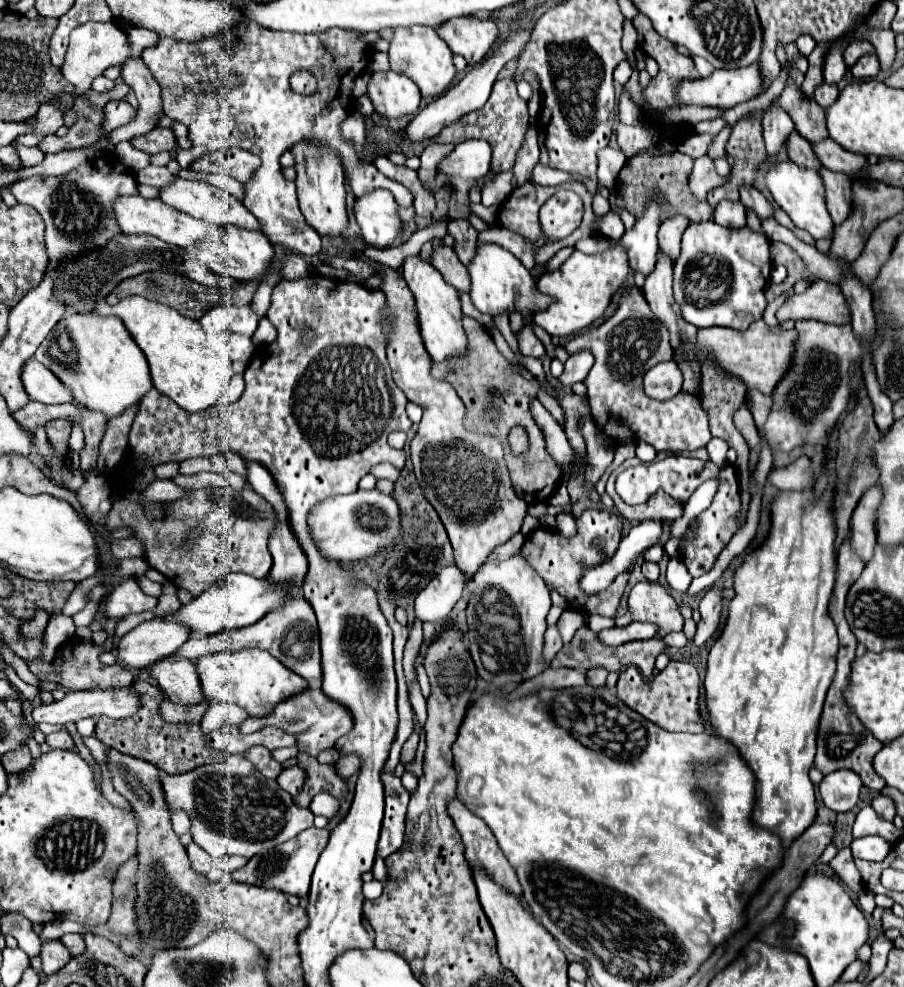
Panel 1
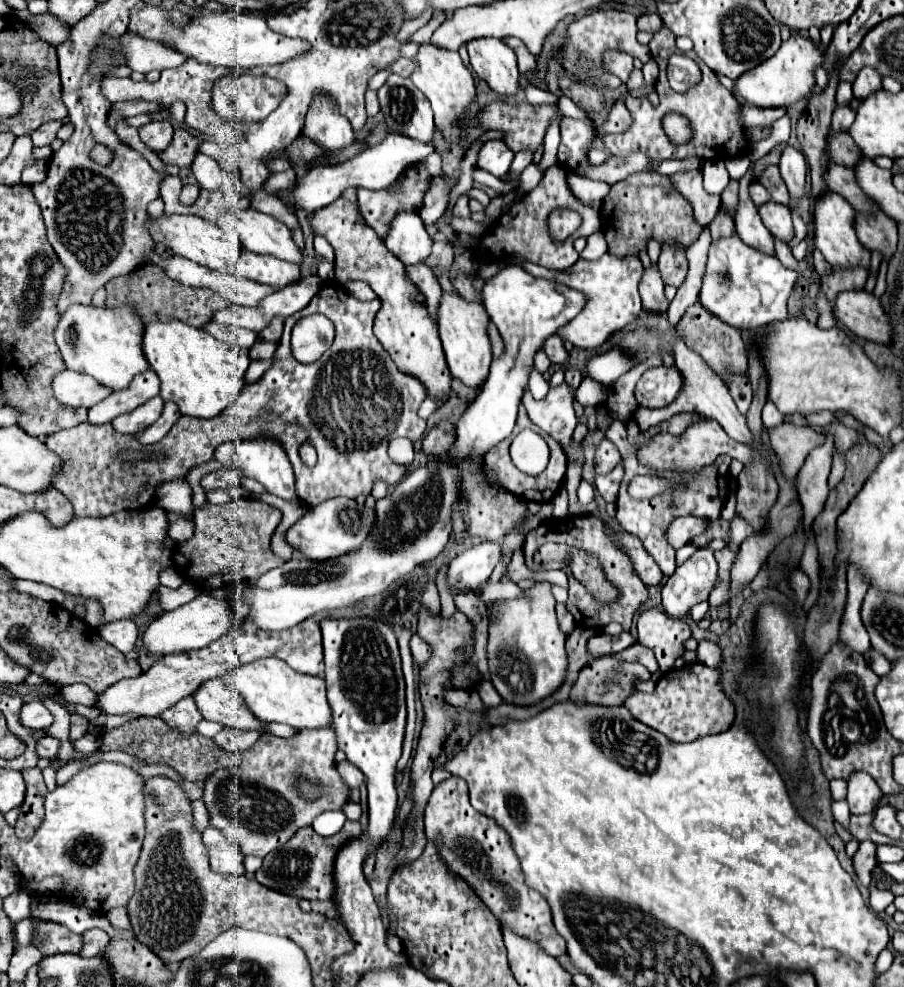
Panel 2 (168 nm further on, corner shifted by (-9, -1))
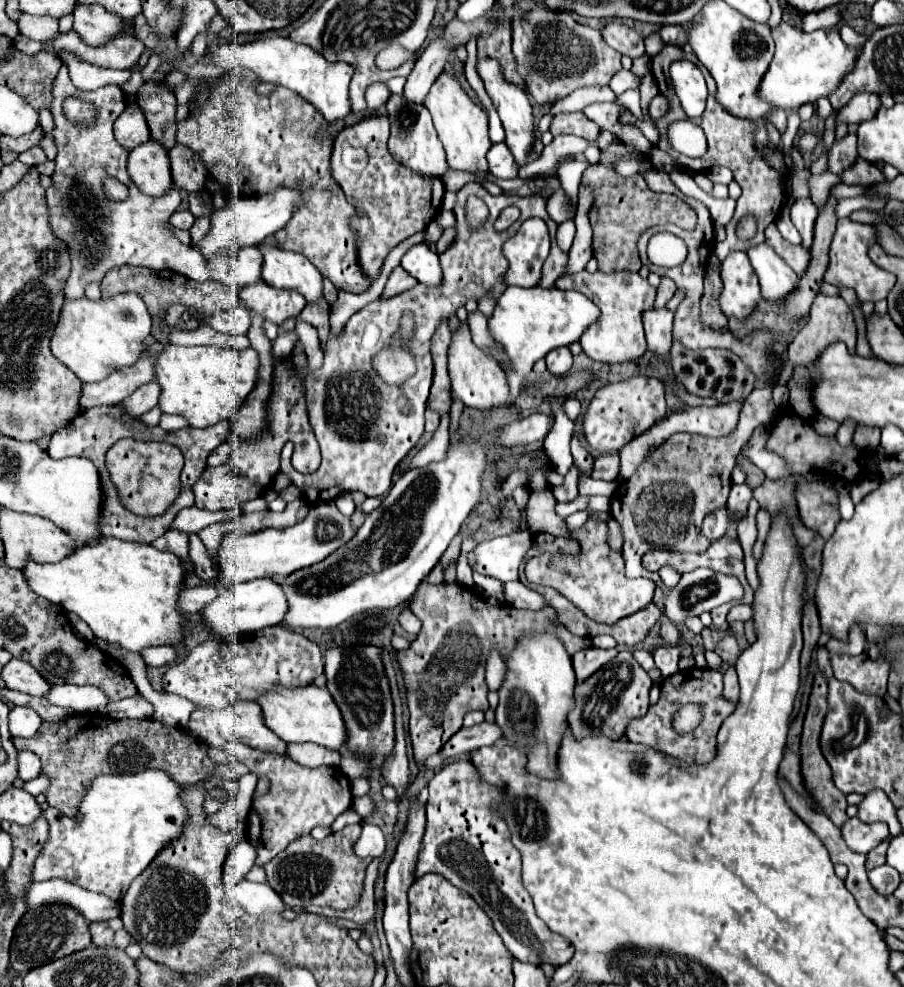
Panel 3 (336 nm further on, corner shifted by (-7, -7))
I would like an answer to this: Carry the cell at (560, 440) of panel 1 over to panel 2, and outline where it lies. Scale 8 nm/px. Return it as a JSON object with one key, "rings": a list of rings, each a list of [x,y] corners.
{"rings":[[[537,370],[531,372],[531,378],[529,378],[529,390],[531,390],[533,398],[537,398],[537,400],[541,400],[541,398],[547,394],[547,390],[549,390],[549,384],[545,382],[545,378],[543,378]]]}

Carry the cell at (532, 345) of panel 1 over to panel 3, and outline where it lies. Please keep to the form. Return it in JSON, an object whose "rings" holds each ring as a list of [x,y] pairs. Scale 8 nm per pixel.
{"rings":[[[565,346],[551,350],[551,352],[545,356],[545,360],[547,360],[547,370],[549,370],[551,374],[557,374],[557,376],[567,374],[569,368],[571,368],[571,364],[573,364],[573,356],[571,356],[569,348],[565,348]]]}

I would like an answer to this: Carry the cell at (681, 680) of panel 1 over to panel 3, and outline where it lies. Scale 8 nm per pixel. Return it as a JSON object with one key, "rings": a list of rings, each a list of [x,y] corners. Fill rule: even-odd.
{"rings":[[[687,668],[679,670],[677,674],[665,678],[661,682],[661,698],[657,704],[649,706],[647,714],[639,720],[631,720],[627,726],[625,736],[631,742],[641,742],[651,748],[657,748],[661,752],[667,752],[669,756],[675,756],[685,762],[697,762],[705,764],[715,758],[715,734],[721,728],[721,722],[735,710],[735,704],[721,696],[723,690],[723,678],[721,672],[709,670],[709,668]],[[683,704],[699,704],[701,706],[701,722],[697,728],[693,728],[689,734],[679,734],[673,730],[673,716]]]}

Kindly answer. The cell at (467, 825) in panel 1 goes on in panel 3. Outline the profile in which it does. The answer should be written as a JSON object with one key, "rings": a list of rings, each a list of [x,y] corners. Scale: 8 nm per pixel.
{"rings":[[[469,758],[445,764],[429,782],[427,828],[415,876],[419,878],[427,872],[437,872],[453,886],[467,892],[493,920],[497,934],[515,958],[533,964],[561,966],[573,958],[573,944],[563,936],[553,934],[537,916],[531,896],[521,884],[519,850],[511,844],[507,824],[493,812],[491,804],[497,800],[497,788],[479,780]]]}

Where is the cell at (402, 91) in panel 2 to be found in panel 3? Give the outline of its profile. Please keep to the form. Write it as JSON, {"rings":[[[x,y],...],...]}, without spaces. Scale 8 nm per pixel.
{"rings":[[[391,94],[387,104],[387,118],[391,122],[391,136],[389,136],[389,150],[401,164],[421,172],[423,176],[435,176],[441,178],[447,172],[447,160],[441,146],[441,140],[433,128],[431,114],[423,104],[411,104],[409,100],[403,100],[403,94]]]}

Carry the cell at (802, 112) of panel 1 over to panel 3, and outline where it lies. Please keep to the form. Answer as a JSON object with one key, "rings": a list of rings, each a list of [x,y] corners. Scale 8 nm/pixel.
{"rings":[[[857,158],[855,164],[841,174],[841,182],[843,184],[879,184],[879,182],[885,182],[885,176],[881,168],[877,168],[875,164],[863,158]]]}

